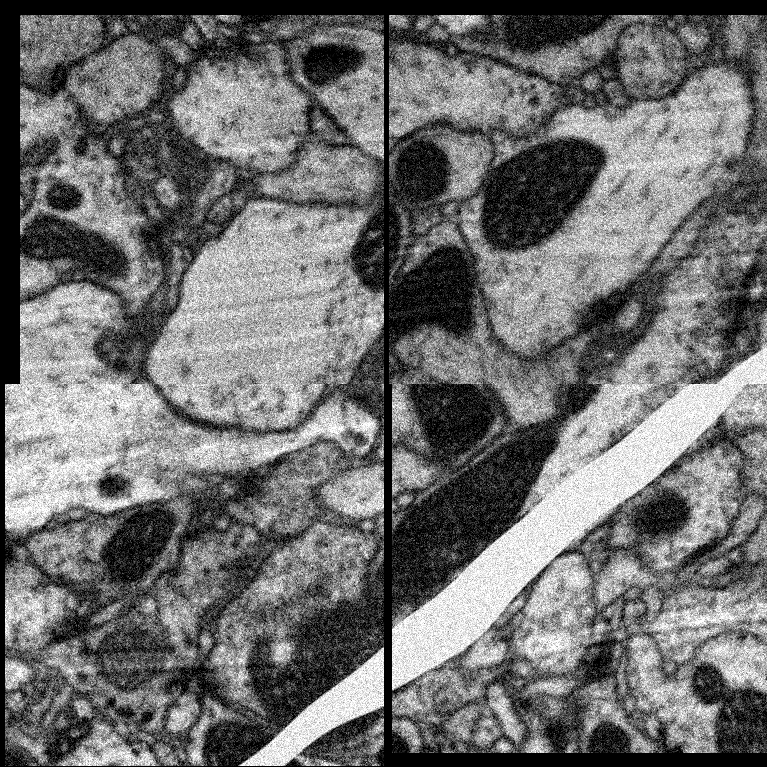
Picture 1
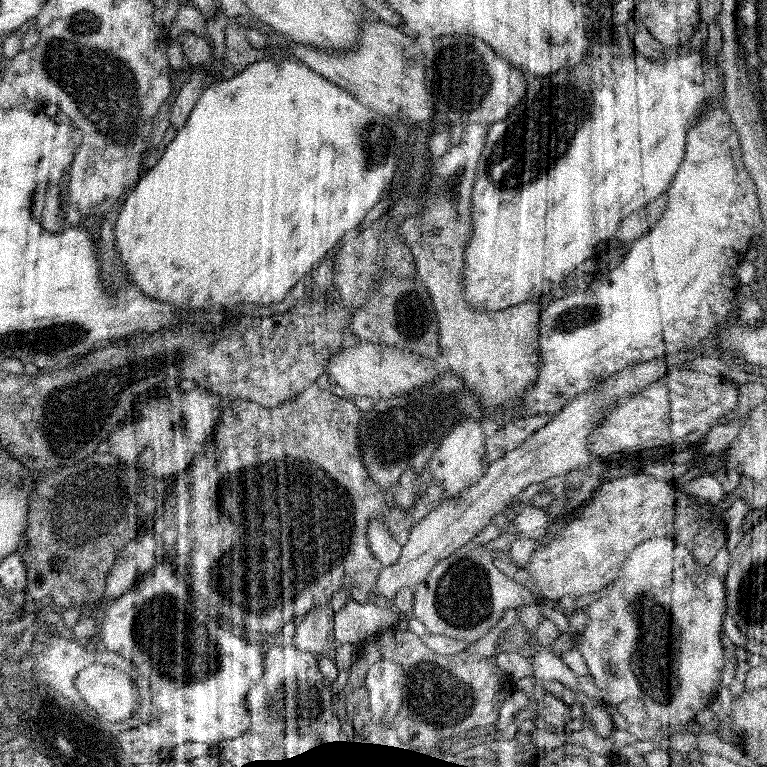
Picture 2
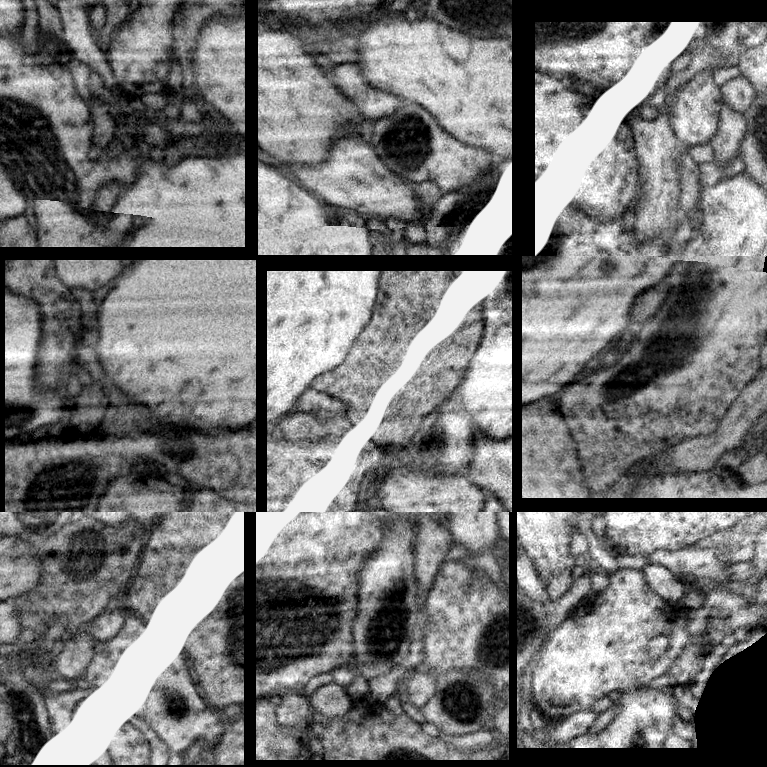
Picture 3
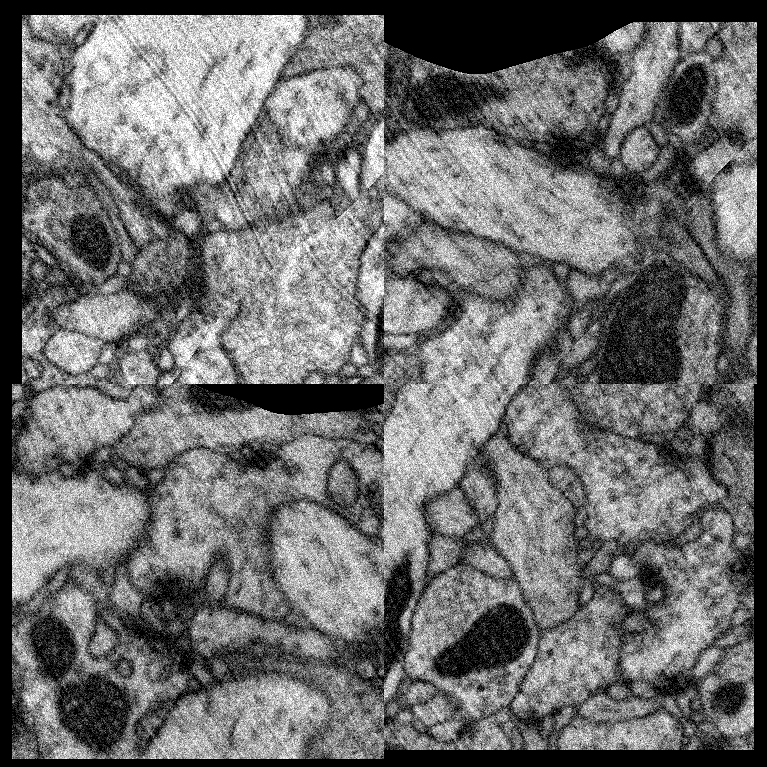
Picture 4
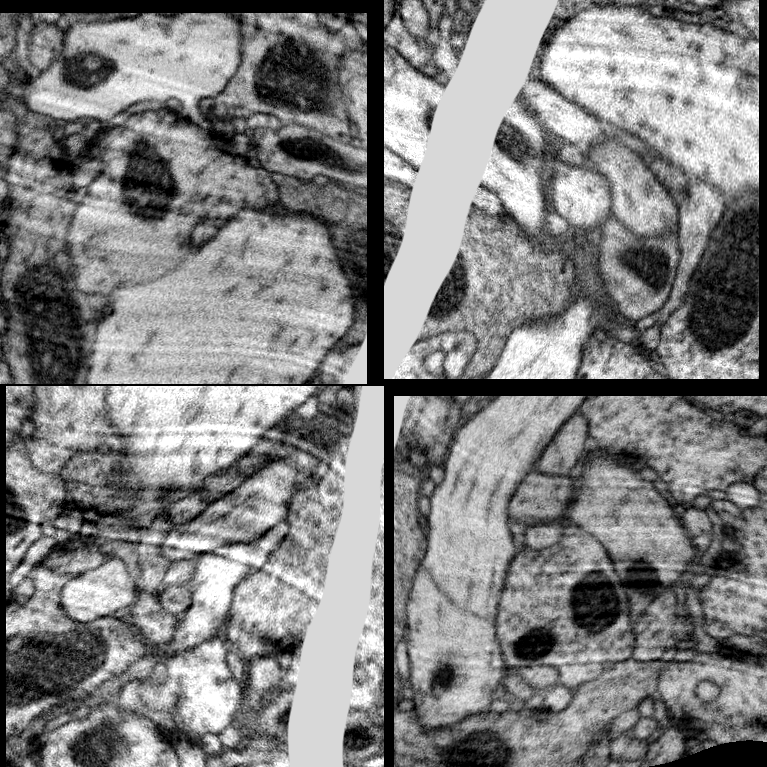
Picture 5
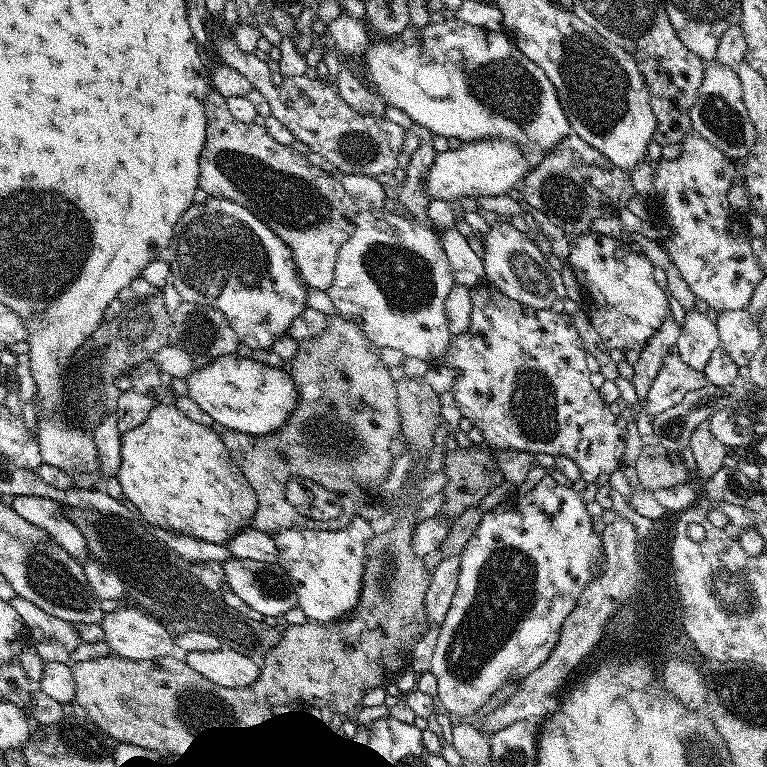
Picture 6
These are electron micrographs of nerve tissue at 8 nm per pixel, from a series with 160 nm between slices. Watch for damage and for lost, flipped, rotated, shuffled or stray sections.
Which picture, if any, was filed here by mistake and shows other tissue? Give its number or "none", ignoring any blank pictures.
6

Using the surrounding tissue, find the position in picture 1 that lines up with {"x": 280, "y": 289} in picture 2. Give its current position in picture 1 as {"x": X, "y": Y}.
{"x": 306, "y": 422}

